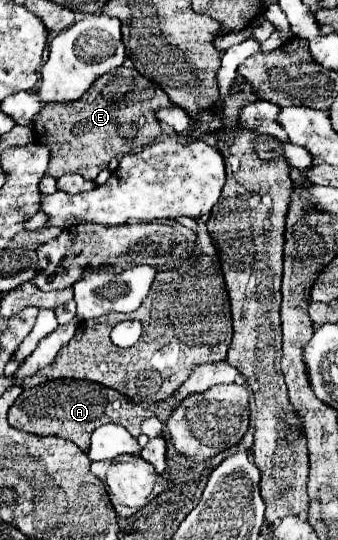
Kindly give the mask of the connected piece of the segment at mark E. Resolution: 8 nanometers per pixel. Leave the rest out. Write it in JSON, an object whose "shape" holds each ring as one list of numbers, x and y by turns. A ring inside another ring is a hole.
{"shape":[[125,65,97,77,93,87,73,103,47,103,33,121,37,141,51,153,47,175,59,179,65,173,79,173,93,181,113,157,137,153,161,137,161,121,155,113,171,105,161,87]]}

